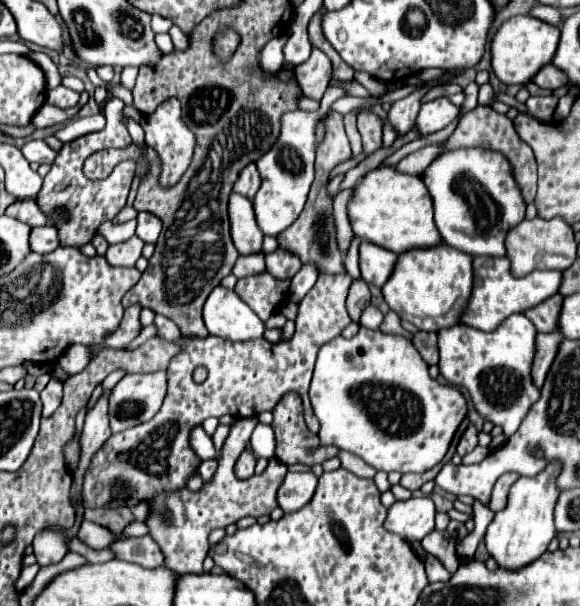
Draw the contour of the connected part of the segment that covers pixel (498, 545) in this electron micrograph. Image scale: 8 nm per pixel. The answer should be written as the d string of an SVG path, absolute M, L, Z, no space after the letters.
M550 463L538 477L520 477L508 495L508 507L500 513L496 513L494 521L488 525L484 541L486 541L486 551L490 557L496 559L498 567L514 571L522 569L524 565L536 561L550 545L550 541L556 537L556 527L554 527L554 503L560 495L556 489L556 475L560 473L558 463Z

